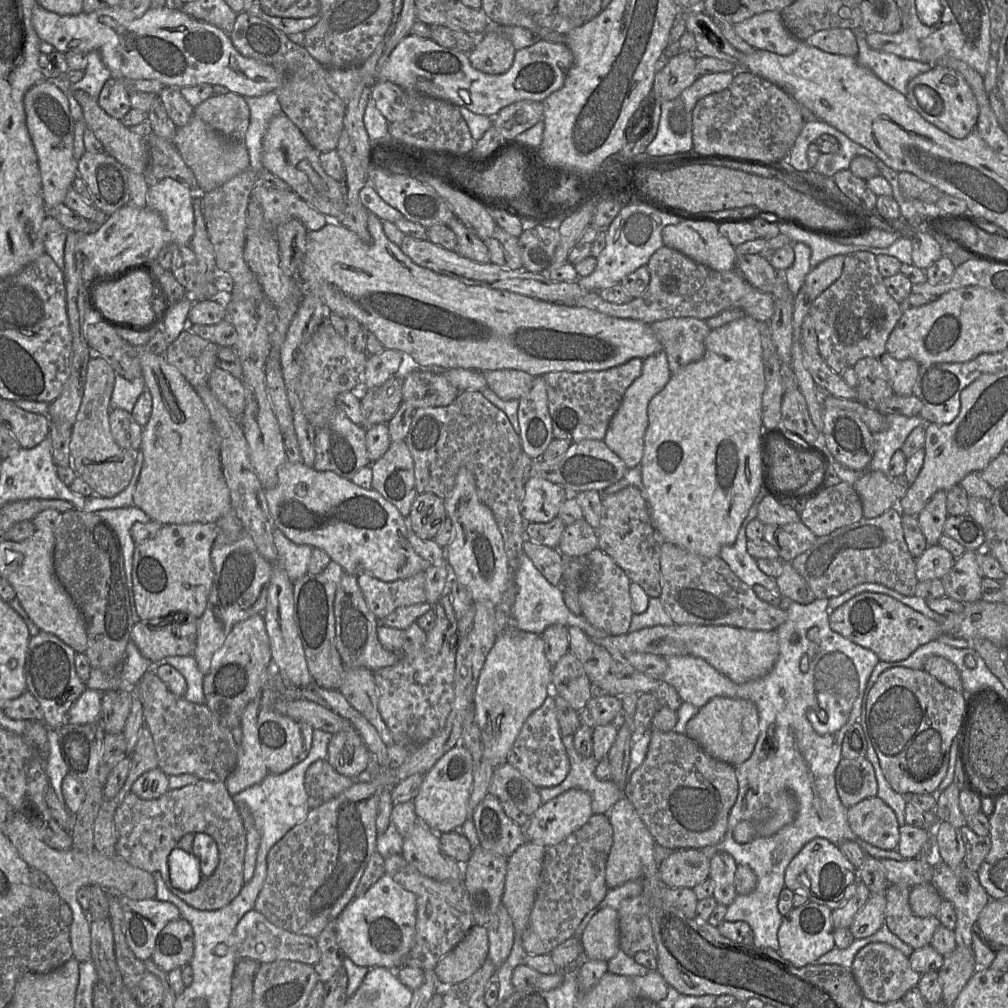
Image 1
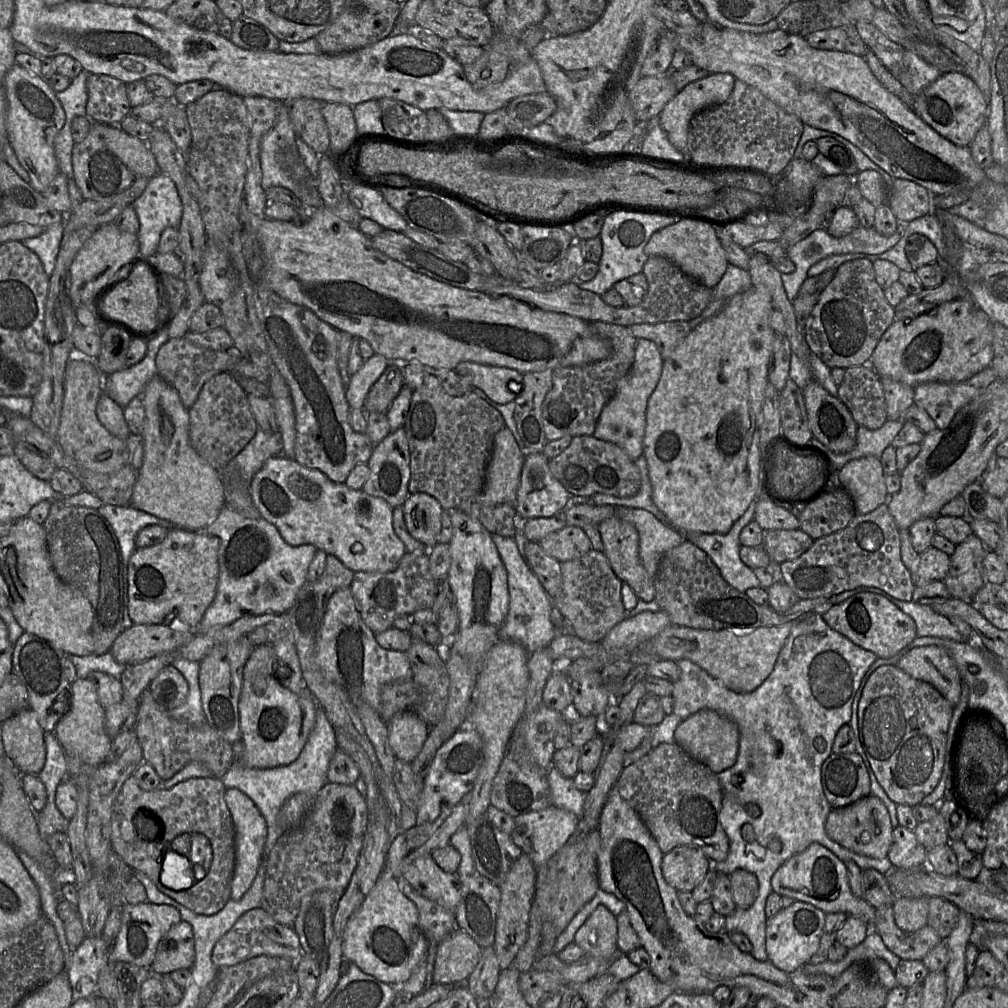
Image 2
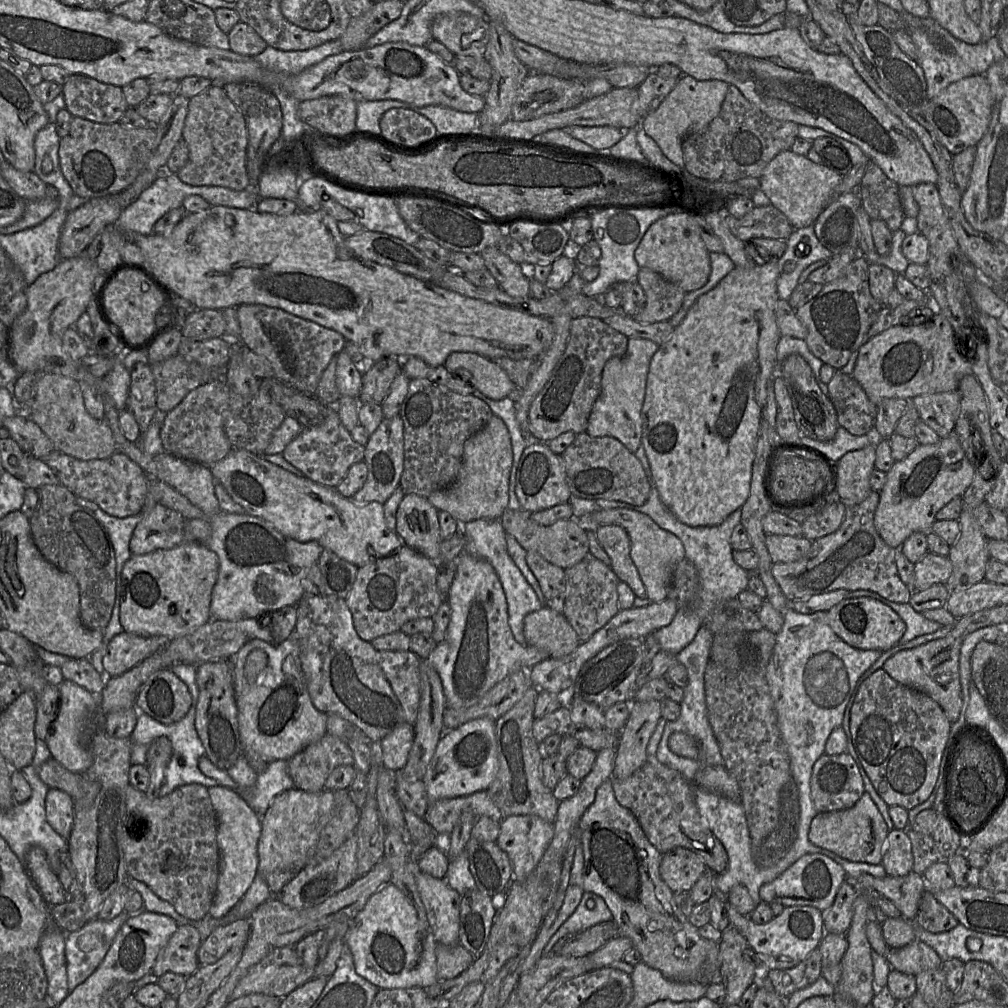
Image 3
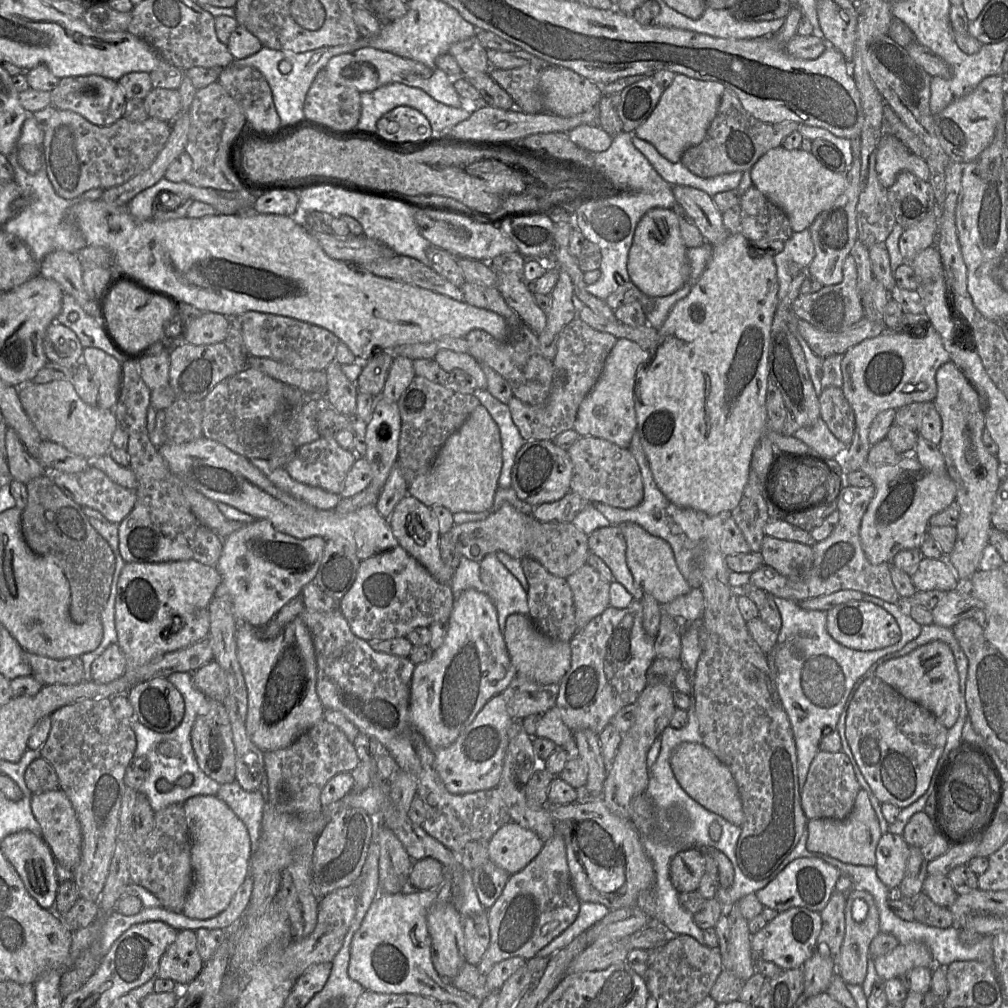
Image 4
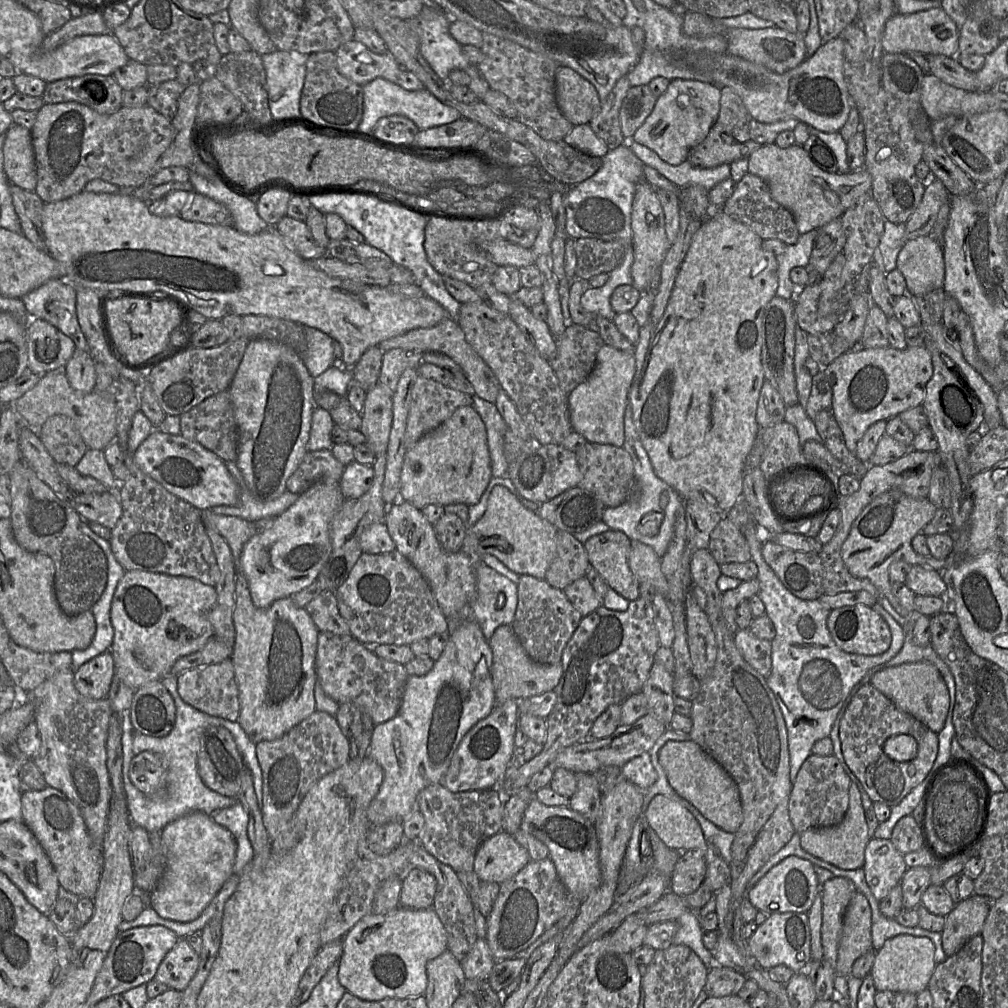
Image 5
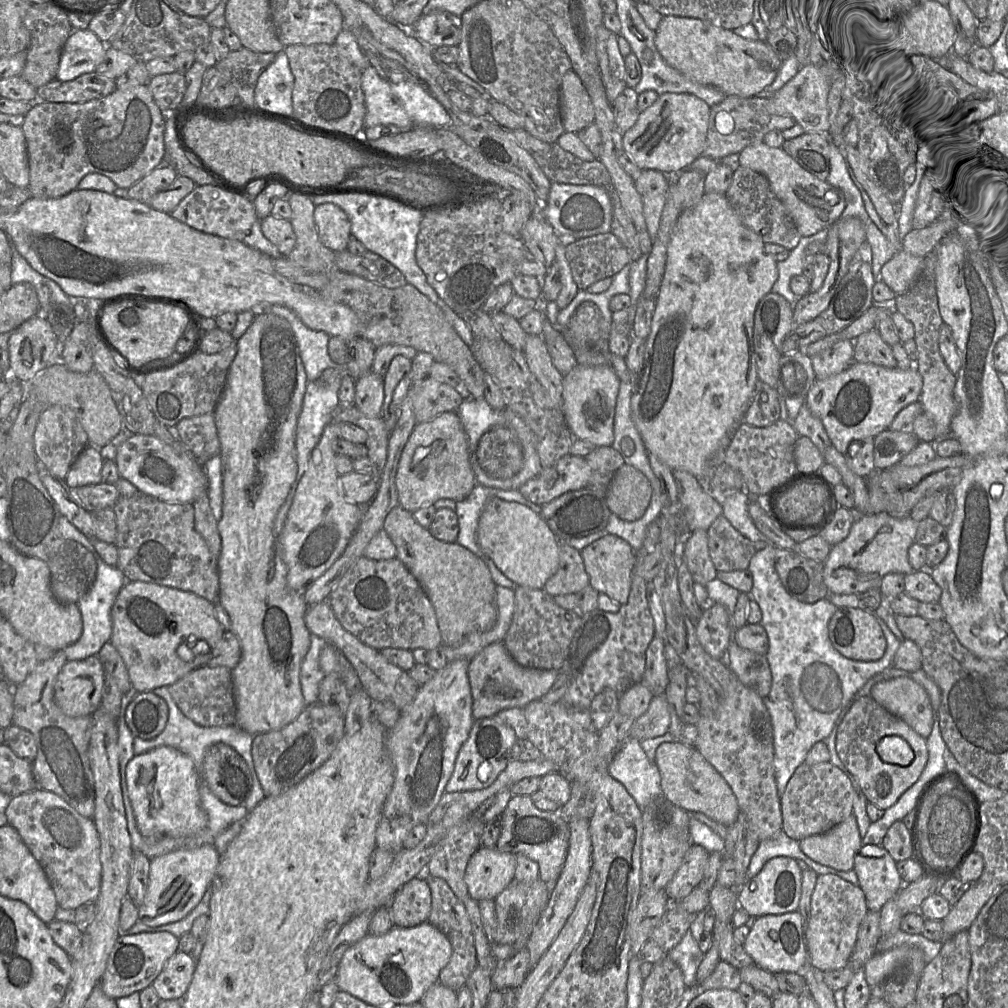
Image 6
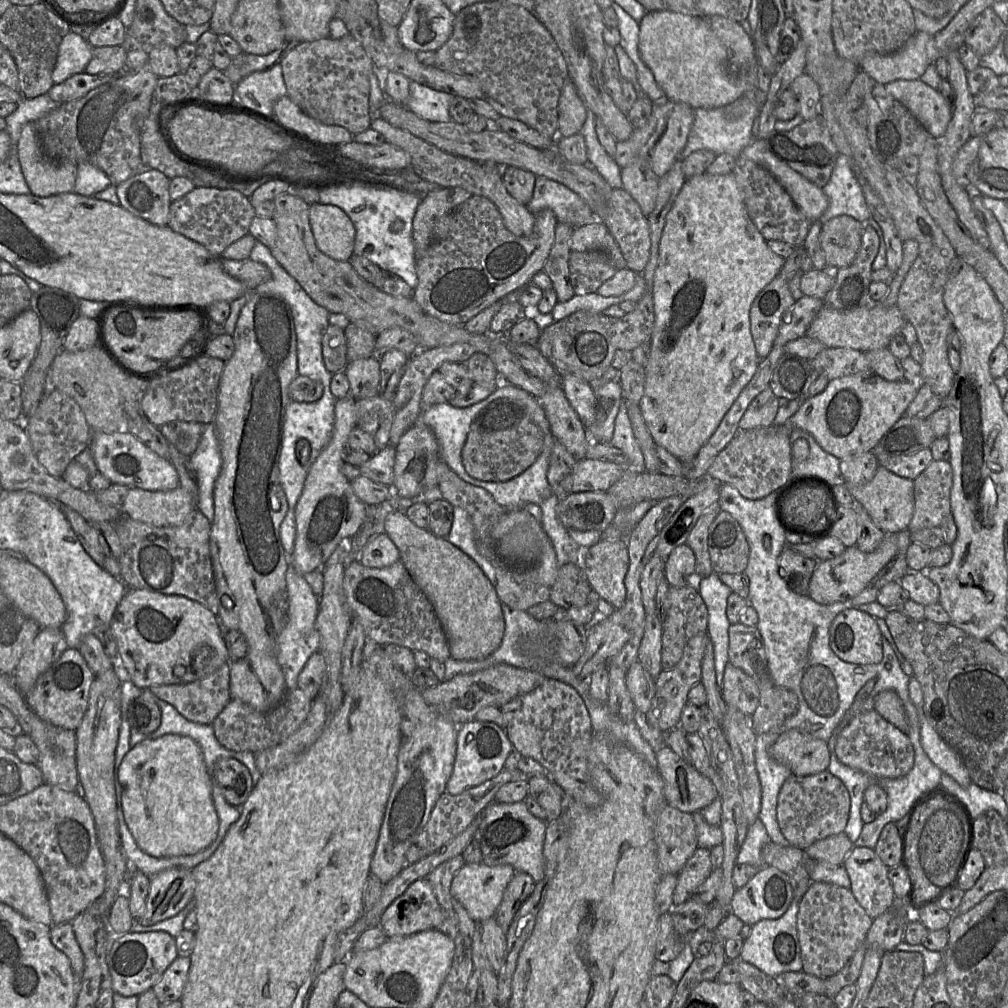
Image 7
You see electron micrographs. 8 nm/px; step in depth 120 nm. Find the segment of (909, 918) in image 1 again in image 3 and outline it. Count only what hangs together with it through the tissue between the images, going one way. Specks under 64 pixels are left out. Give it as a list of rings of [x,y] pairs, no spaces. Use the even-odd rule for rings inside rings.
[[[916,938],[901,948],[889,948],[887,961],[891,969],[913,976],[939,968],[943,962],[932,947]]]

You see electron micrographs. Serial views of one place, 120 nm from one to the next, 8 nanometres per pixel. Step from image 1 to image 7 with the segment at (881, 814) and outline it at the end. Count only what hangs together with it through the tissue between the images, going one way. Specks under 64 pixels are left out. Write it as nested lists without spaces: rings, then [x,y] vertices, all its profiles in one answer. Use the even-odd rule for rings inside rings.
[[[841,832],[814,842],[804,850],[804,854],[809,859],[840,866],[854,846],[855,843],[844,832]]]

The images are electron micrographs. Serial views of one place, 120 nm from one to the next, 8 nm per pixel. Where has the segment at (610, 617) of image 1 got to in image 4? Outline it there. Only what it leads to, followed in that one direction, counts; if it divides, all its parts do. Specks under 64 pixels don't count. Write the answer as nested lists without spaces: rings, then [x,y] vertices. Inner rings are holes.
[[[589,564],[566,578],[573,594],[577,631],[610,607],[610,583]]]

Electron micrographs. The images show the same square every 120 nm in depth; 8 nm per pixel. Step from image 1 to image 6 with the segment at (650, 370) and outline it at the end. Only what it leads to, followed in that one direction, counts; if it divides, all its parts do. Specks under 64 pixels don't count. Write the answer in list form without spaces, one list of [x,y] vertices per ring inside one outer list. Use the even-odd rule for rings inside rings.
[[[576,365],[563,378],[562,407],[568,427],[575,438],[585,439],[596,446],[611,446],[615,439],[614,424],[620,379],[611,365]]]

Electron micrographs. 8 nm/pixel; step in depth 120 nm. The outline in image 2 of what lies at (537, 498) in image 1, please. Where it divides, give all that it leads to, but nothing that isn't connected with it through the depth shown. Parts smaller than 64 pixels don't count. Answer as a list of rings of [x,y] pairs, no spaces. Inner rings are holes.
[[[542,452],[531,453],[525,457],[515,501],[519,518],[551,517],[569,505],[572,495],[553,476],[549,468],[549,458]]]

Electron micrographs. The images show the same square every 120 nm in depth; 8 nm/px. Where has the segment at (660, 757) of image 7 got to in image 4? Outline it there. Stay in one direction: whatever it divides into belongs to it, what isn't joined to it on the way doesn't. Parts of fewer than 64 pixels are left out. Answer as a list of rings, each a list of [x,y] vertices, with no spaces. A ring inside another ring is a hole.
[[[682,743],[673,750],[670,766],[679,785],[693,800],[728,822],[742,825],[742,802],[734,777],[709,749],[698,743]]]

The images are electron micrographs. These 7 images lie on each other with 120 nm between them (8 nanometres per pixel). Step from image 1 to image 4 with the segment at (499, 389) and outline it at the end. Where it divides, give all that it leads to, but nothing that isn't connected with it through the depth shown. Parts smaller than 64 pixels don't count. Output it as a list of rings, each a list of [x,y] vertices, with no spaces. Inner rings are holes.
[[[441,350],[435,355],[434,360],[447,372],[454,370],[465,372],[471,378],[470,386],[473,389],[486,390],[487,379],[482,366],[470,353]]]

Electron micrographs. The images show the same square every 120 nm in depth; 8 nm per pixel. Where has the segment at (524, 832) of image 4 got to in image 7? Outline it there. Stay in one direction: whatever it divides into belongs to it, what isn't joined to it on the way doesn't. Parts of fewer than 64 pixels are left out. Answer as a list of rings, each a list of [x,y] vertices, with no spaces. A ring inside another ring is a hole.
[[[465,864],[454,875],[450,892],[477,923],[494,917],[516,870],[509,864]]]

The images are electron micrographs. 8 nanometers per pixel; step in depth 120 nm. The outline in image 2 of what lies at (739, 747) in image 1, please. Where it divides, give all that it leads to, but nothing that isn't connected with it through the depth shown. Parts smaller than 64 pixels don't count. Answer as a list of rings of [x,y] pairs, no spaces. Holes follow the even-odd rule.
[[[710,709],[699,710],[683,720],[674,732],[674,742],[715,774],[735,764],[739,752],[739,738],[738,725],[733,720]]]

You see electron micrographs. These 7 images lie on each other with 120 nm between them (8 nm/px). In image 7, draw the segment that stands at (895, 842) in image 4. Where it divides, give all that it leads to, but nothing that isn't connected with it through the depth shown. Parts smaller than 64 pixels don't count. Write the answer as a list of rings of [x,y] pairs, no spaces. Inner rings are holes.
[[[854,846],[842,866],[850,879],[850,891],[866,913],[875,919],[895,900],[887,867],[874,849]]]

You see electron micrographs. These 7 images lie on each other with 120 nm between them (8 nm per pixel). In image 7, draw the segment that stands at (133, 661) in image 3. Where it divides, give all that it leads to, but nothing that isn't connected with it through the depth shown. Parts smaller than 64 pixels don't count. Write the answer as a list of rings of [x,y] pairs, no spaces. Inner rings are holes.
[[[67,648],[38,677],[32,691],[25,697],[25,702],[41,720],[59,728],[76,731],[88,708],[90,687],[94,677],[95,674],[78,648]]]

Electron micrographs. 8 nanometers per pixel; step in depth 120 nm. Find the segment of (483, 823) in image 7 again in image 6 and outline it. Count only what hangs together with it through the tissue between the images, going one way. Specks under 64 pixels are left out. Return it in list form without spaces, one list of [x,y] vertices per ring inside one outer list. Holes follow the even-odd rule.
[[[513,796],[500,815],[501,833],[496,848],[501,851],[523,854],[538,863],[539,879],[546,882],[552,891],[566,861],[570,828],[558,811],[538,809],[530,796]]]

